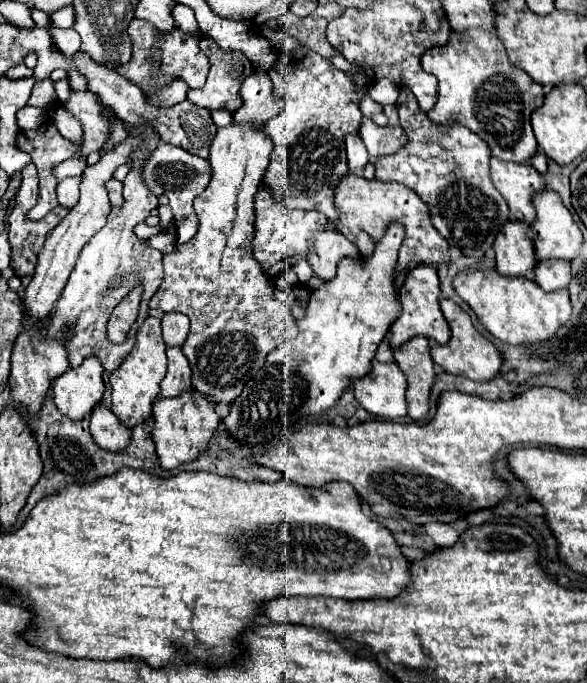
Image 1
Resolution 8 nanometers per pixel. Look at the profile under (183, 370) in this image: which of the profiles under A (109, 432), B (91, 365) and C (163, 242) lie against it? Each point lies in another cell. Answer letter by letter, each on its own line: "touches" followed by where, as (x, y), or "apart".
A: apart
B: apart
C: apart

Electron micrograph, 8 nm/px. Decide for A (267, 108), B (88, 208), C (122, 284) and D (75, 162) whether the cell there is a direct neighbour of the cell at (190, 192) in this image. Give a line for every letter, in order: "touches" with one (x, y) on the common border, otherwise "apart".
A: apart
B: apart
C: touches (142, 171)
D: apart

